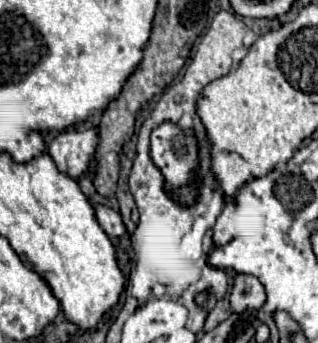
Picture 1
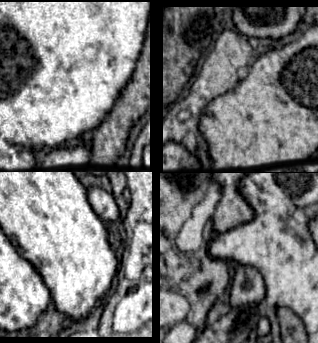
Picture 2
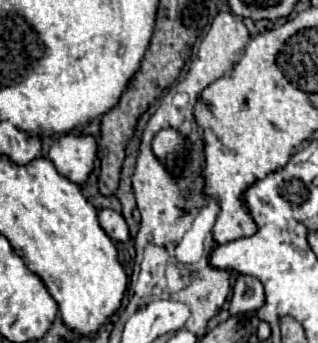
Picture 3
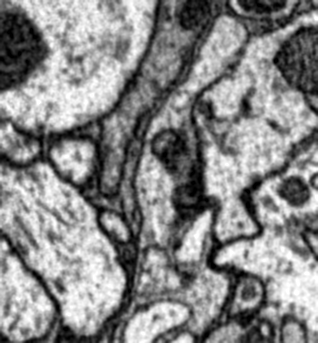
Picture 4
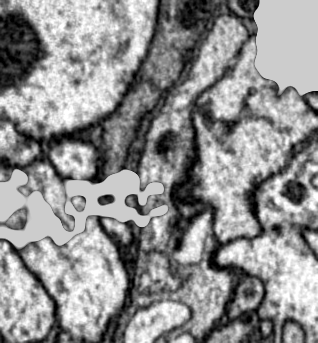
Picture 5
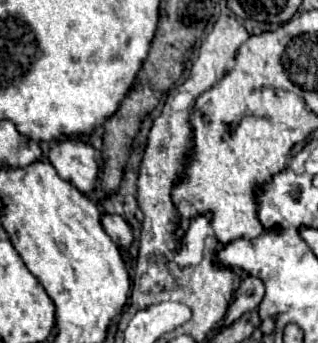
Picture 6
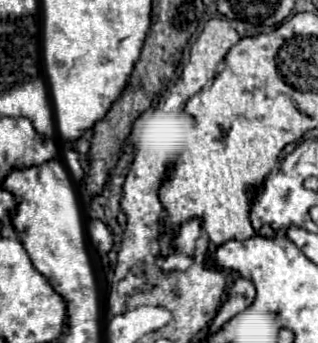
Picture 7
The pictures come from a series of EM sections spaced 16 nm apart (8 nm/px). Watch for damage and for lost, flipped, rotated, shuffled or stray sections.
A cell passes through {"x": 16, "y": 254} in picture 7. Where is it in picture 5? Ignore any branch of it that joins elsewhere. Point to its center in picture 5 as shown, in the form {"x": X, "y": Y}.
{"x": 12, "y": 301}

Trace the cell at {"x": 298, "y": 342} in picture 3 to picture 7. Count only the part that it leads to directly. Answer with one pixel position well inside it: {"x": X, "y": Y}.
{"x": 286, "y": 337}

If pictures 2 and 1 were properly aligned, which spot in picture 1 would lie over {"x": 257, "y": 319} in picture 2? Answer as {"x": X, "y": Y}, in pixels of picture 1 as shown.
{"x": 257, "y": 325}

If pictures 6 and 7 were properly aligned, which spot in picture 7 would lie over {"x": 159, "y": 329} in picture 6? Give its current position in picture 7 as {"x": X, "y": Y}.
{"x": 135, "y": 333}

